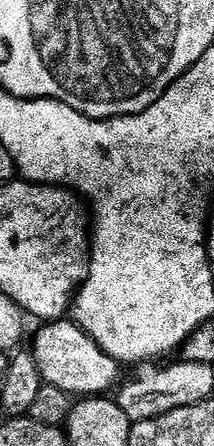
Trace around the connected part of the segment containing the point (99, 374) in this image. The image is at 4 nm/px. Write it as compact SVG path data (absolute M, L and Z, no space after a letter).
M62 319L42 324L40 328L31 352L39 363L44 384L59 387L59 391L67 391L81 399L108 394L108 389L112 390L118 384L119 362L107 351L103 351L99 343L95 343L95 339L91 339L91 335L87 335L80 325L72 320Z

